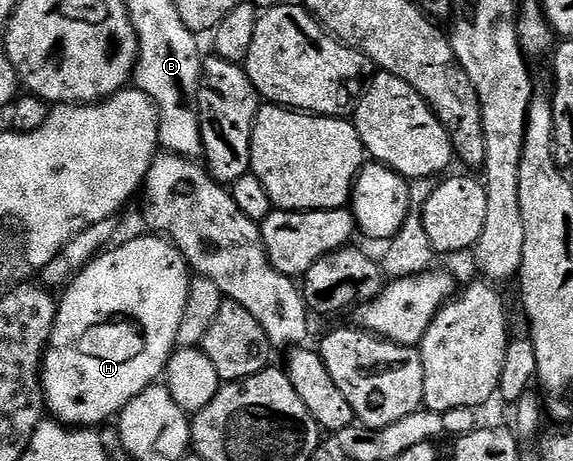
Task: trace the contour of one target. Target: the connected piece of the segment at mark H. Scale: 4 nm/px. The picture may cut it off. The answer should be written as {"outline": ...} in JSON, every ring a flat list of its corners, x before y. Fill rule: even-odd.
{"outline":[[148,237,152,238,132,238,121,246,105,249,72,279,63,291,64,299,59,299,56,326,44,351,42,385,47,413,69,428,96,428,107,418,115,419,134,396,165,373,168,360,177,349,178,324,182,324,182,312,186,310,190,267,167,237]]}

